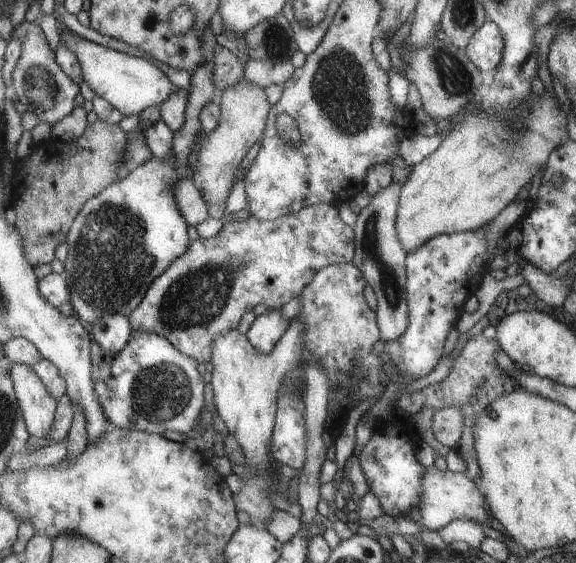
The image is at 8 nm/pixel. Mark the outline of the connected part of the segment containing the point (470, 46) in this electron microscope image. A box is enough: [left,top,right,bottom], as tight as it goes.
[464,22,503,71]

